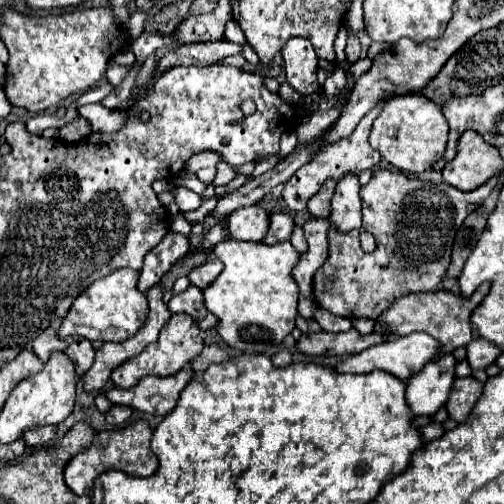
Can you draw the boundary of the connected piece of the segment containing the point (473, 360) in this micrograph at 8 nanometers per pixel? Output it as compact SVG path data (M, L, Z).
M474 338L466 346L466 360L468 360L468 364L470 364L472 370L486 368L488 364L496 362L498 356L500 356L500 350L494 344L490 344L490 342L482 340L482 338Z

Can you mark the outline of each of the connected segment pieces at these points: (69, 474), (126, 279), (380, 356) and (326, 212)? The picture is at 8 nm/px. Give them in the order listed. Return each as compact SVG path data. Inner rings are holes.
M144 420L122 426L120 430L98 432L88 450L84 450L68 460L68 464L64 468L66 486L78 496L88 496L92 492L96 474L102 474L106 470L124 470L130 476L152 476L152 472L156 472L158 458L150 450L150 438L152 438L152 428Z
M120 268L102 280L96 280L92 286L88 286L88 290L84 290L84 294L76 298L72 310L68 310L60 326L60 336L82 336L90 342L124 342L132 338L148 316L146 294L136 288L136 282L138 272L128 268Z
M412 332L406 338L394 338L394 340L388 340L388 342L376 344L376 346L370 346L370 348L362 350L360 354L354 354L354 356L344 358L342 362L338 362L334 366L334 372L340 372L340 374L344 374L344 372L350 372L350 374L368 374L372 370L384 370L384 372L396 376L398 380L406 382L412 374L420 372L426 362L430 362L432 358L436 358L438 356L438 350L440 350L440 342L436 342L430 334Z
M328 180L328 182L324 182L324 186L318 190L318 194L310 198L310 202L308 202L308 212L310 212L314 218L328 218L328 216L330 216L330 200L332 200L334 188L336 188L336 182L334 182L334 180Z

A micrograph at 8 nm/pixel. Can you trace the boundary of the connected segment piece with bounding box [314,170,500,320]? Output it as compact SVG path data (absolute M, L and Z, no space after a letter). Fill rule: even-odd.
M376 170L372 180L366 186L362 186L360 196L362 196L362 230L368 230L376 236L378 250L374 254L364 254L364 250L360 246L360 238L358 238L360 232L358 230L352 230L348 234L340 234L340 232L330 228L328 260L314 276L314 294L316 294L318 304L328 308L334 316L376 320L384 310L388 310L388 306L392 306L392 302L396 298L410 294L410 292L436 290L436 286L442 282L446 268L450 264L452 242L454 242L456 230L460 228L464 218L472 210L476 210L484 202L484 198L488 198L488 194L498 184L498 180L500 180L500 174L492 176L488 182L484 182L484 186L480 186L472 192L460 192L458 188L454 188L446 182L434 184L434 182L408 178L396 170ZM378 252L384 254L384 262L374 260Z

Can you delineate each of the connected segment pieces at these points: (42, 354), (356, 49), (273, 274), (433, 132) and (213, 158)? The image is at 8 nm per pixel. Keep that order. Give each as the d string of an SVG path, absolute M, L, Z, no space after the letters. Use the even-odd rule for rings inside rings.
M54 328L46 330L44 334L40 334L40 338L36 338L36 342L32 342L32 350L42 362L48 360L50 352L64 350L64 348L66 348L66 344L58 338L58 332L54 332Z
M349 36L347 46L346 46L346 54L348 54L348 62L356 62L358 58L360 58L360 50L362 50L362 46L355 36Z
M226 240L214 248L214 254L224 262L224 270L220 276L204 290L206 308L220 318L218 334L234 348L240 348L248 354L272 354L280 348L282 340L294 330L298 316L298 286L292 278L292 268L296 260L300 260L300 252L290 242L280 242L268 246L264 242L240 242Z
M422 94L392 96L388 104L384 104L380 116L374 120L370 132L372 148L378 150L386 162L396 166L404 174L420 174L432 168L432 164L440 160L446 150L446 138L448 138L448 122L440 106L424 98Z
M200 152L200 154L196 154L196 156L186 164L186 168L188 168L190 172L196 172L196 170L206 168L206 166L216 166L220 160L222 160L222 158L220 158L220 154L216 154L216 152Z

